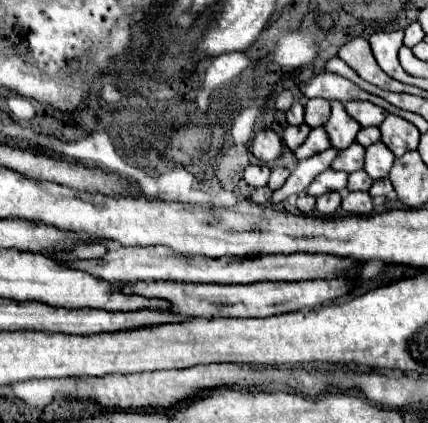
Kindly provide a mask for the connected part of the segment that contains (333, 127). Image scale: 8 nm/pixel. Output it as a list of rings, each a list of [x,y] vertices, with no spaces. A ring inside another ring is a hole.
[[[334,100],[332,102],[330,120],[324,124],[324,128],[328,132],[330,144],[336,150],[344,150],[344,148],[348,148],[356,140],[356,134],[358,134],[358,130],[362,126],[352,116],[348,116],[348,112],[344,110],[344,106],[340,102]]]

